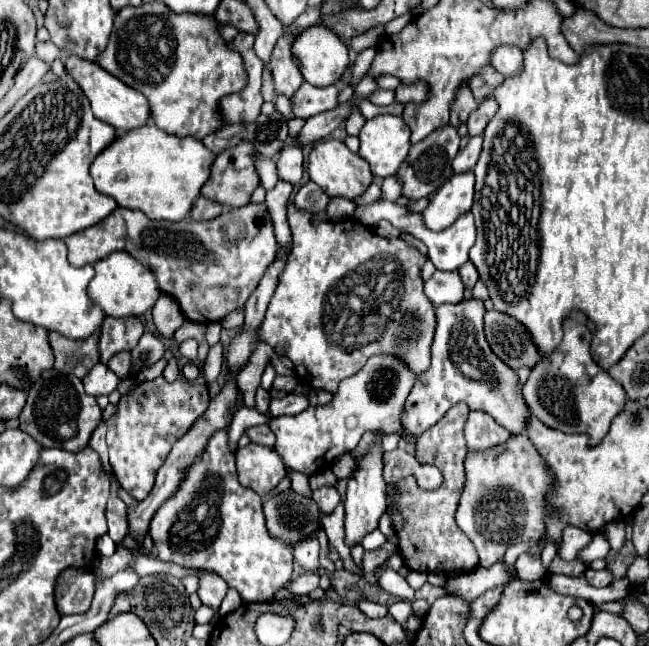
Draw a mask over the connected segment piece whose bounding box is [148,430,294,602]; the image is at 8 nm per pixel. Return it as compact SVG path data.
M218 430L208 440L202 458L188 470L188 478L184 478L180 490L168 498L150 522L150 536L154 540L154 548L160 560L168 560L186 568L206 568L218 572L230 588L236 588L244 602L266 602L274 598L274 594L292 578L292 546L288 542L280 542L280 538L272 538L264 524L262 498L244 486L240 486L234 466L234 454L228 450L228 434L226 430Z

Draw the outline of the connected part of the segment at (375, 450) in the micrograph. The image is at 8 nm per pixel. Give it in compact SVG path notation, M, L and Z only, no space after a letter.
M376 438L374 444L356 458L356 470L348 480L348 490L346 490L346 500L344 500L344 526L346 526L346 544L354 546L362 542L364 534L374 530L378 526L380 516L386 512L386 490L388 484L382 478L382 440Z

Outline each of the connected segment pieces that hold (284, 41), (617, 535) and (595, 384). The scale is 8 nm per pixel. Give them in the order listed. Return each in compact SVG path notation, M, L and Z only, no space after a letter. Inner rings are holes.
M280 38L276 42L276 46L272 50L272 58L270 58L270 70L274 76L276 96L286 96L286 98L292 98L292 94L304 82L300 70L292 62L290 42L292 42L292 38Z
M614 521L606 530L604 530L604 534L608 536L608 540L610 540L610 546L612 546L612 550L622 550L625 542L625 527L626 523L621 521Z
M568 318L564 322L564 338L556 352L534 366L526 380L522 394L530 412L546 426L566 434L588 434L588 446L596 446L608 434L610 422L620 410L624 410L626 394L624 388L608 376L590 356L592 332L582 320Z

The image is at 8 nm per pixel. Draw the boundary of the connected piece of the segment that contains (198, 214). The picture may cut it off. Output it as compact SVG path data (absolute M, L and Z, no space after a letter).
M196 198L192 210L190 210L190 218L192 220L212 220L216 218L224 208L220 204L214 204L212 200L206 200L206 198Z

